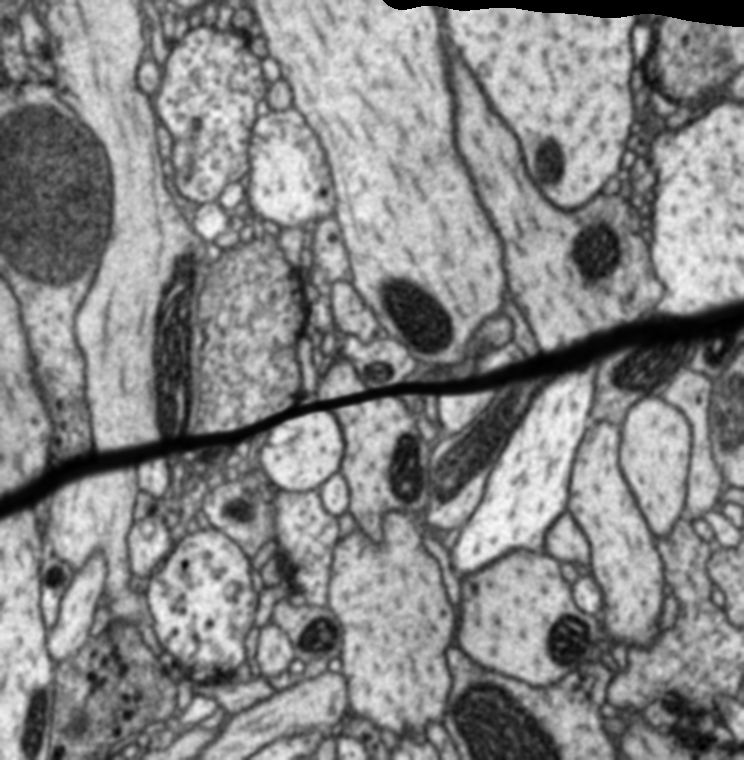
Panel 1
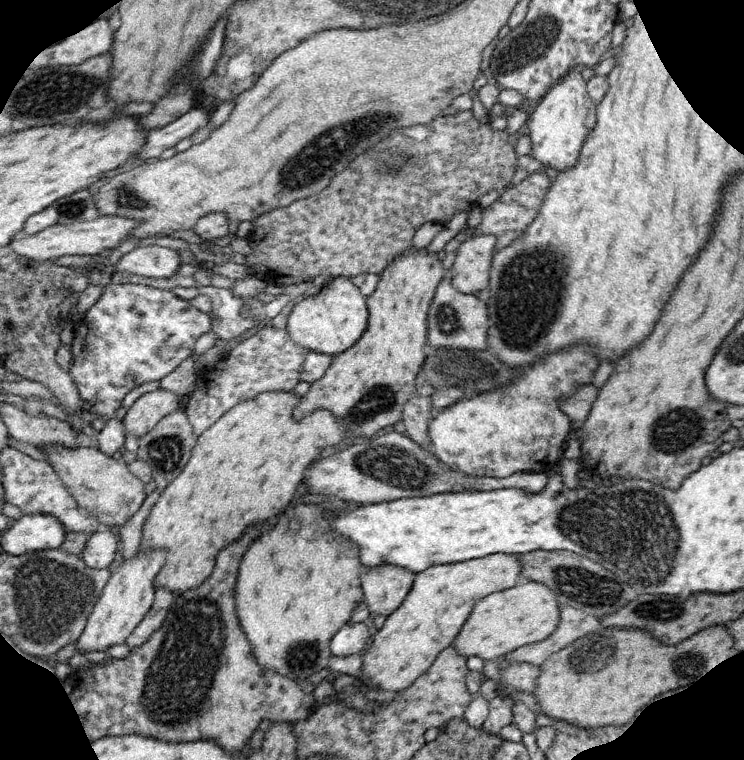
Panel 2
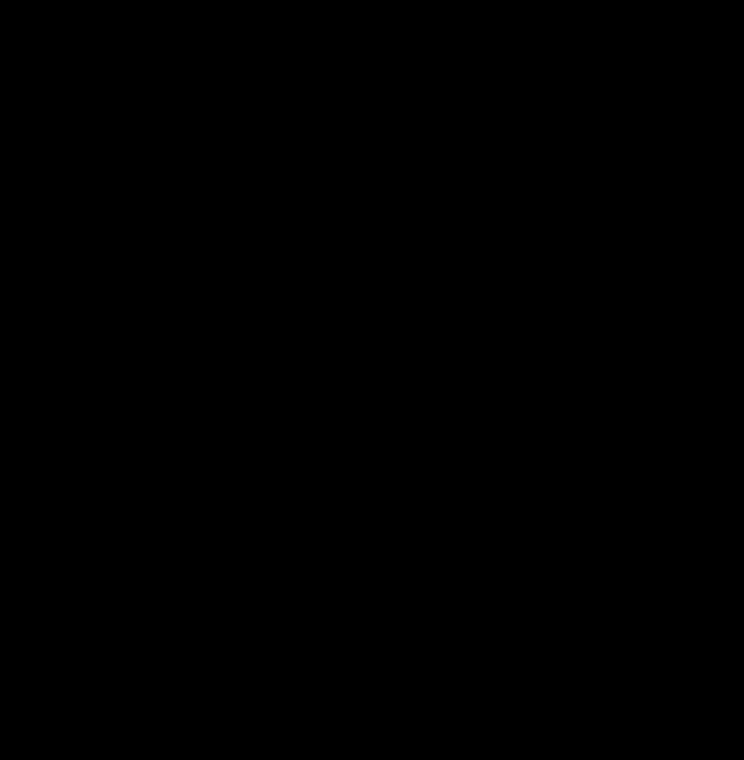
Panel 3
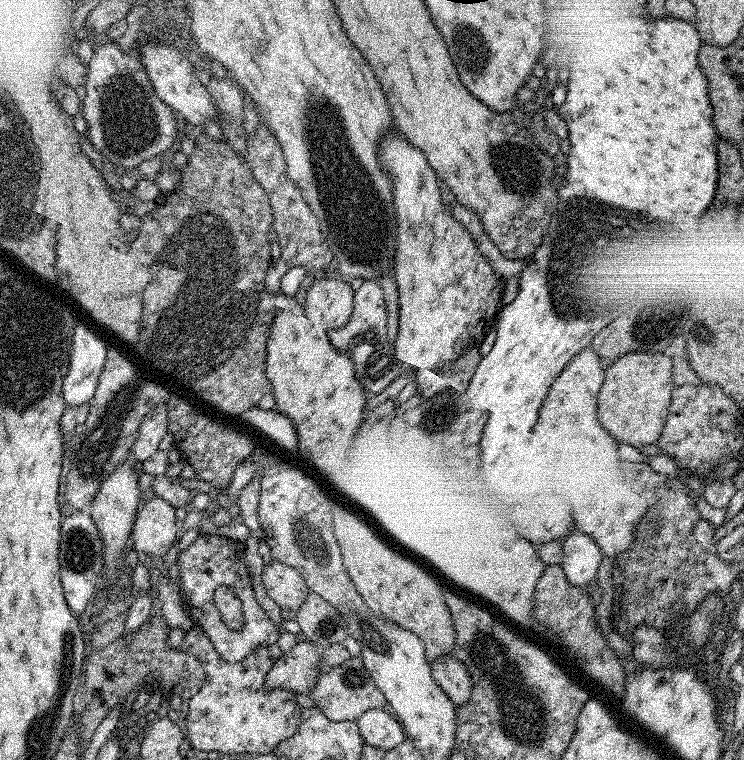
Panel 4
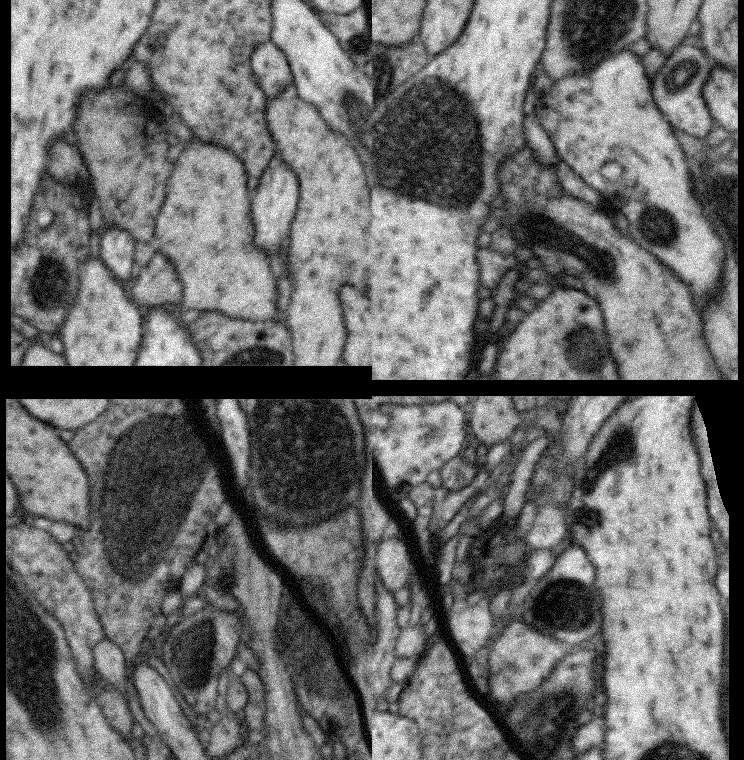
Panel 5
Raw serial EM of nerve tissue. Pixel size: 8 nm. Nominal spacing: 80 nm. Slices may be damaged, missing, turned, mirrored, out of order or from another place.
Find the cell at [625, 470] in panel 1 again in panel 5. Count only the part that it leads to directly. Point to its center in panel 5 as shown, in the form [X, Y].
[393, 2]

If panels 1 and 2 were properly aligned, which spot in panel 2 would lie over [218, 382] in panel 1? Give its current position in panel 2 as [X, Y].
[348, 195]

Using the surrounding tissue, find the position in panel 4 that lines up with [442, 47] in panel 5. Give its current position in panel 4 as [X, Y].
[585, 344]

